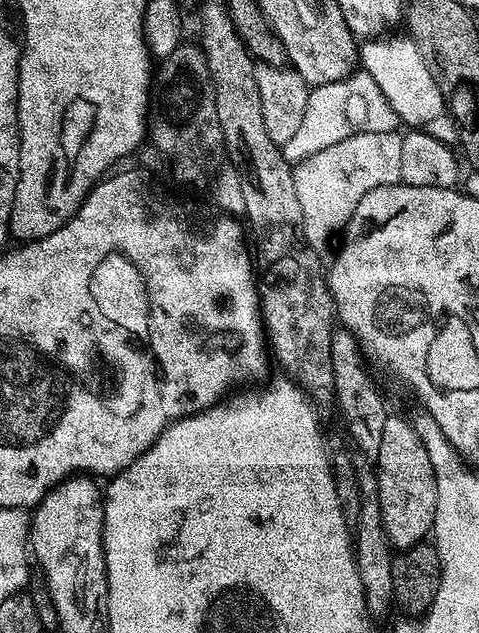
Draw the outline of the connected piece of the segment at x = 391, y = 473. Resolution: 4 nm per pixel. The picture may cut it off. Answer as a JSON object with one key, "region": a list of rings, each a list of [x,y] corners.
{"region":[[[388,415],[381,426],[376,472],[382,526],[395,550],[413,549],[431,536],[434,521],[440,516],[436,475],[428,460],[428,451],[424,451],[424,443],[420,443],[420,435],[407,418],[405,421],[402,417]]]}

